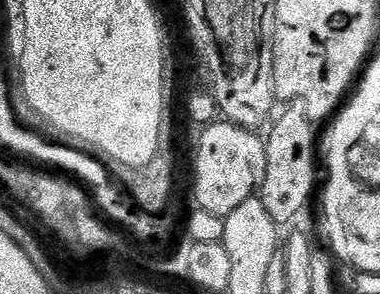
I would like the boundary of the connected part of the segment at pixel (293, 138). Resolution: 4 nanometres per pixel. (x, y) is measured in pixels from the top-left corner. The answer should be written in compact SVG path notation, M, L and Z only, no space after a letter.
M300 108L286 109L289 110L277 122L272 122L273 130L265 141L267 171L259 186L259 196L267 215L278 223L293 221L304 211L313 193L313 180L317 177L317 169L313 166L313 156L317 153L317 145L313 142L314 122Z

